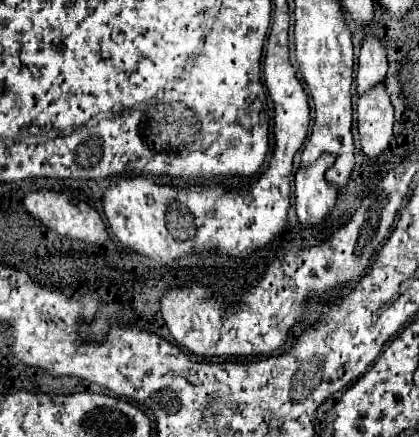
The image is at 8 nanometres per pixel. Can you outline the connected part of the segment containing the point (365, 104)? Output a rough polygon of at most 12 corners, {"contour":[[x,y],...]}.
{"contour":[[384,84],[358,96],[356,120],[368,158],[388,148],[394,110]]}

